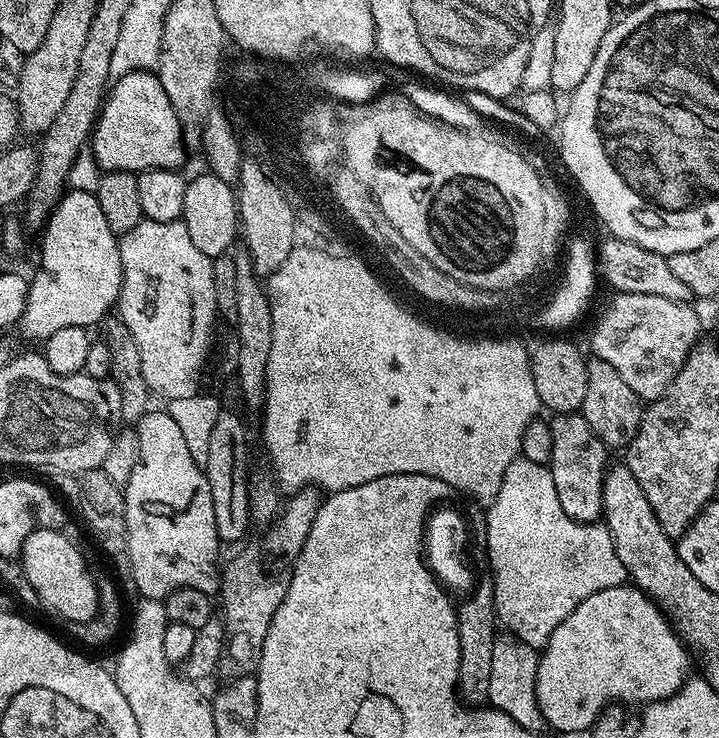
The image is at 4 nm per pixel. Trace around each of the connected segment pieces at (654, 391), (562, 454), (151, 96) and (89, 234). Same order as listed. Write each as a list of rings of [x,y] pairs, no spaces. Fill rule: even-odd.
[[[616,292],[613,297],[592,328],[591,355],[597,360],[610,362],[610,366],[622,374],[622,382],[626,382],[626,386],[630,386],[641,401],[658,400],[668,391],[670,382],[674,382],[678,370],[682,370],[690,350],[701,339],[700,316],[691,308],[691,303],[662,298],[658,294]]]
[[[580,412],[553,415],[550,423],[554,434],[554,454],[550,467],[554,490],[558,490],[558,502],[562,502],[566,514],[575,520],[599,521],[604,510],[604,473],[610,464],[606,445],[597,438],[594,430],[590,430]]]
[[[155,71],[131,72],[111,85],[90,135],[90,151],[97,169],[104,172],[181,167],[186,153],[184,131]]]
[[[65,191],[48,215],[42,235],[40,269],[31,273],[26,306],[18,321],[21,334],[37,342],[48,340],[58,330],[88,330],[91,324],[99,325],[113,311],[123,282],[120,241],[117,233],[106,226],[106,218],[100,216],[100,207],[91,191]]]

